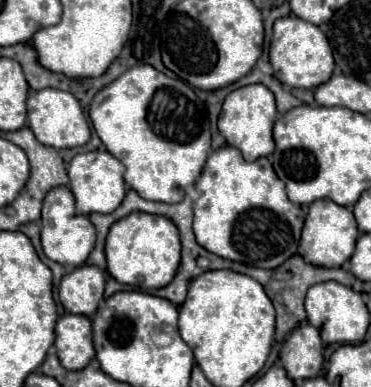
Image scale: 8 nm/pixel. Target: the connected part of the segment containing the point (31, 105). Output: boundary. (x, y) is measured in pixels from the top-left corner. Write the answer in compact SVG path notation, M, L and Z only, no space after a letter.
M55 88L31 92L27 98L27 120L29 120L29 128L33 130L37 140L41 144L57 148L57 150L83 146L91 138L91 130L85 120L83 108L71 92L63 92L63 90L55 90Z

